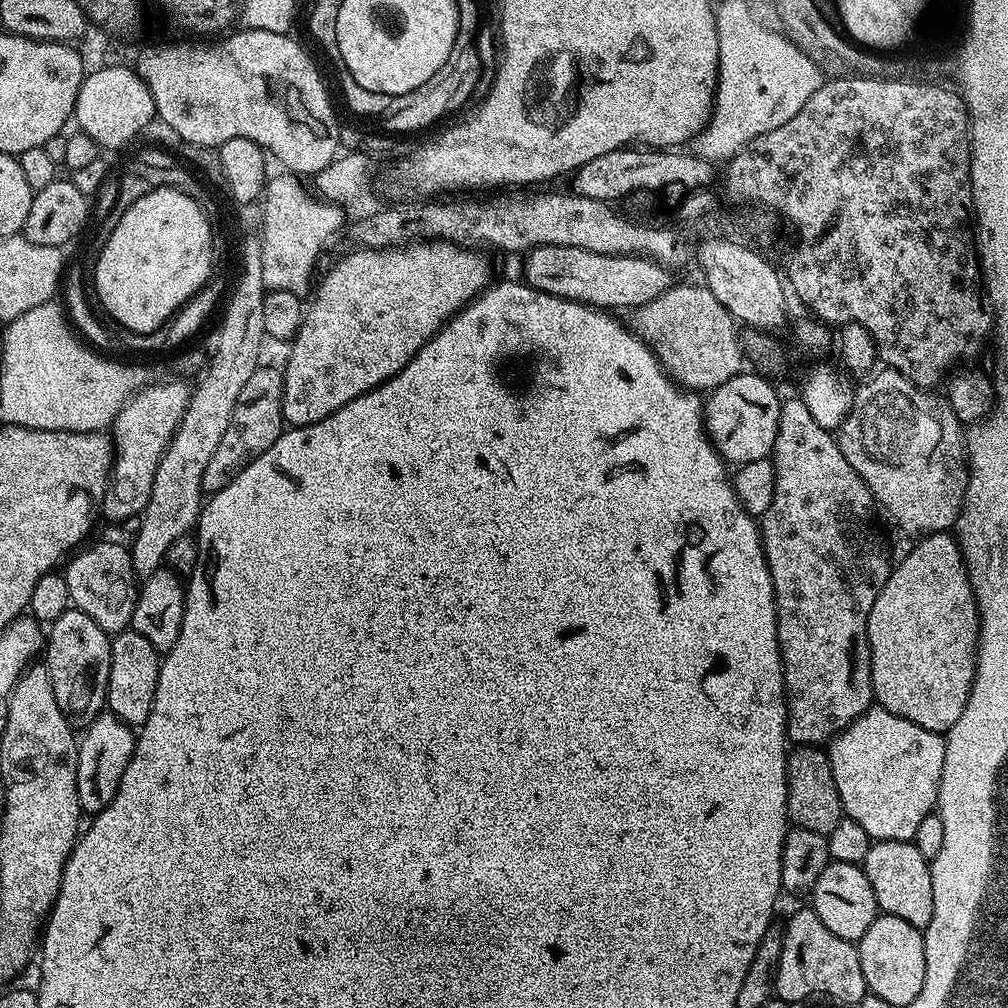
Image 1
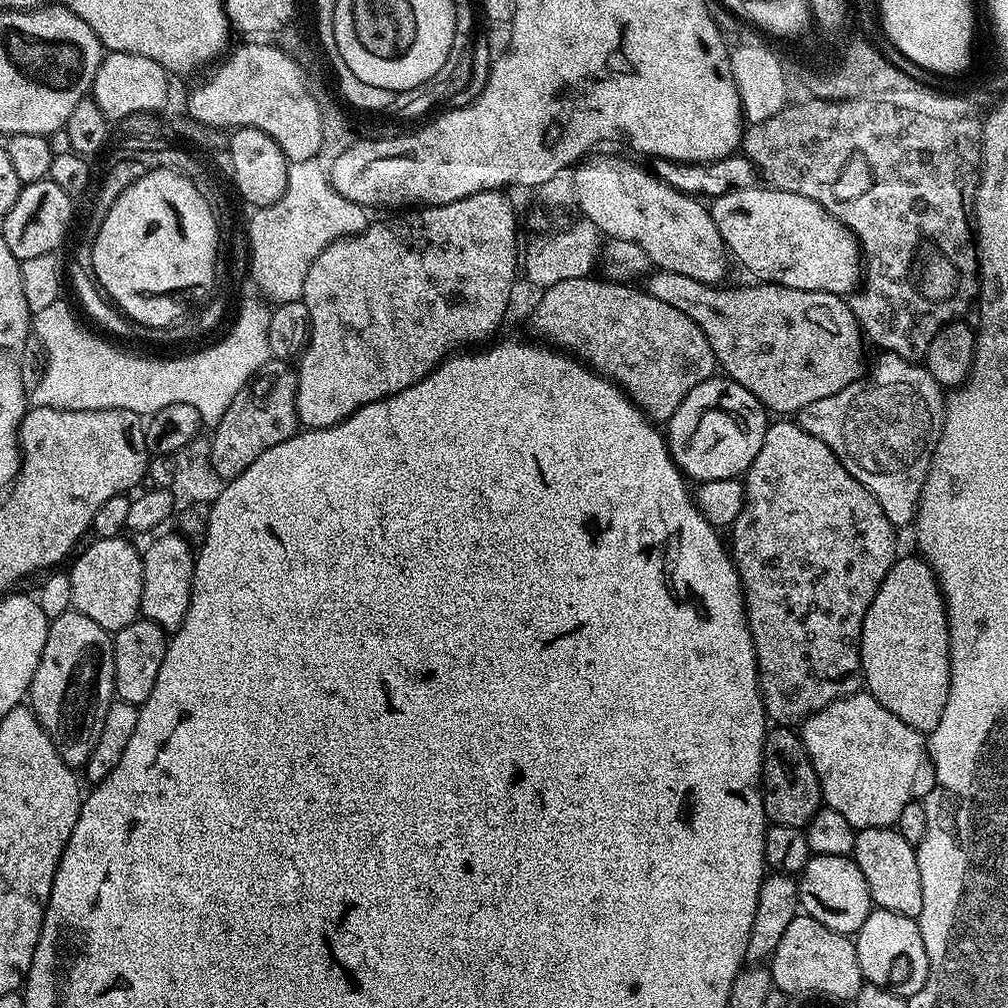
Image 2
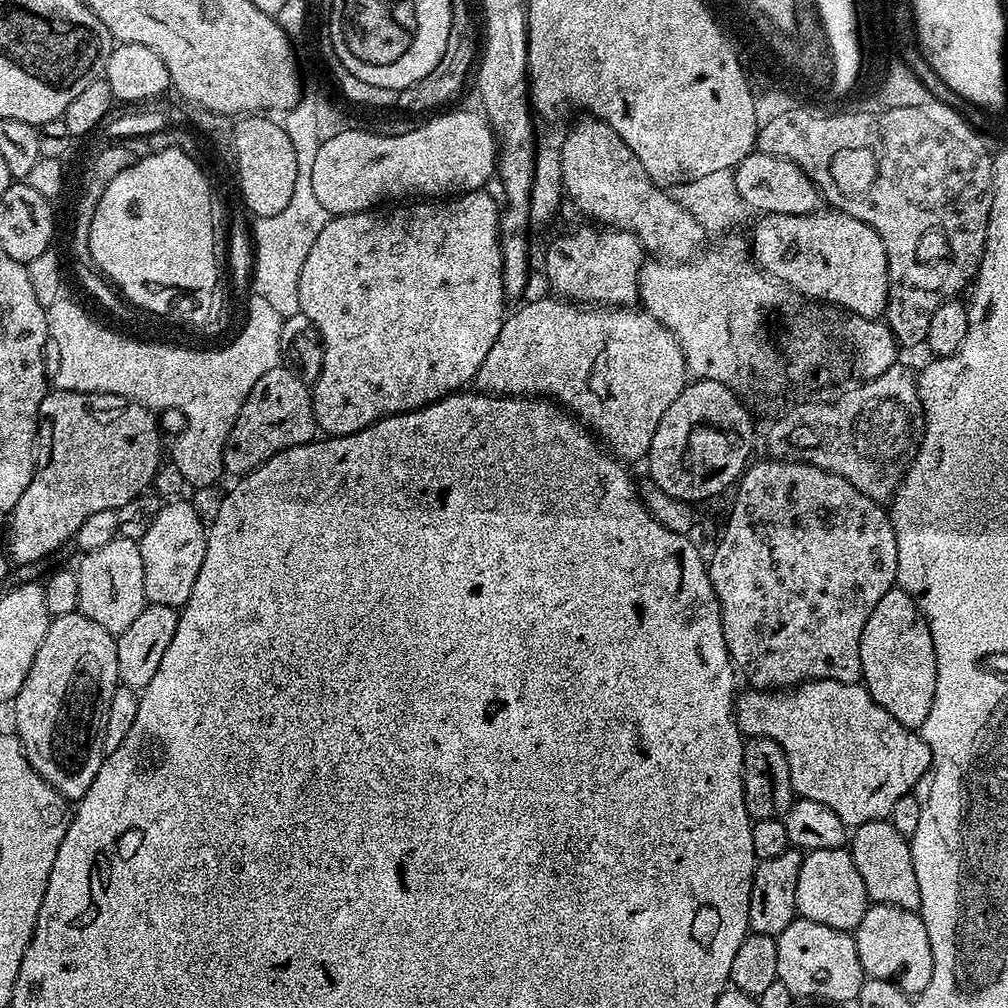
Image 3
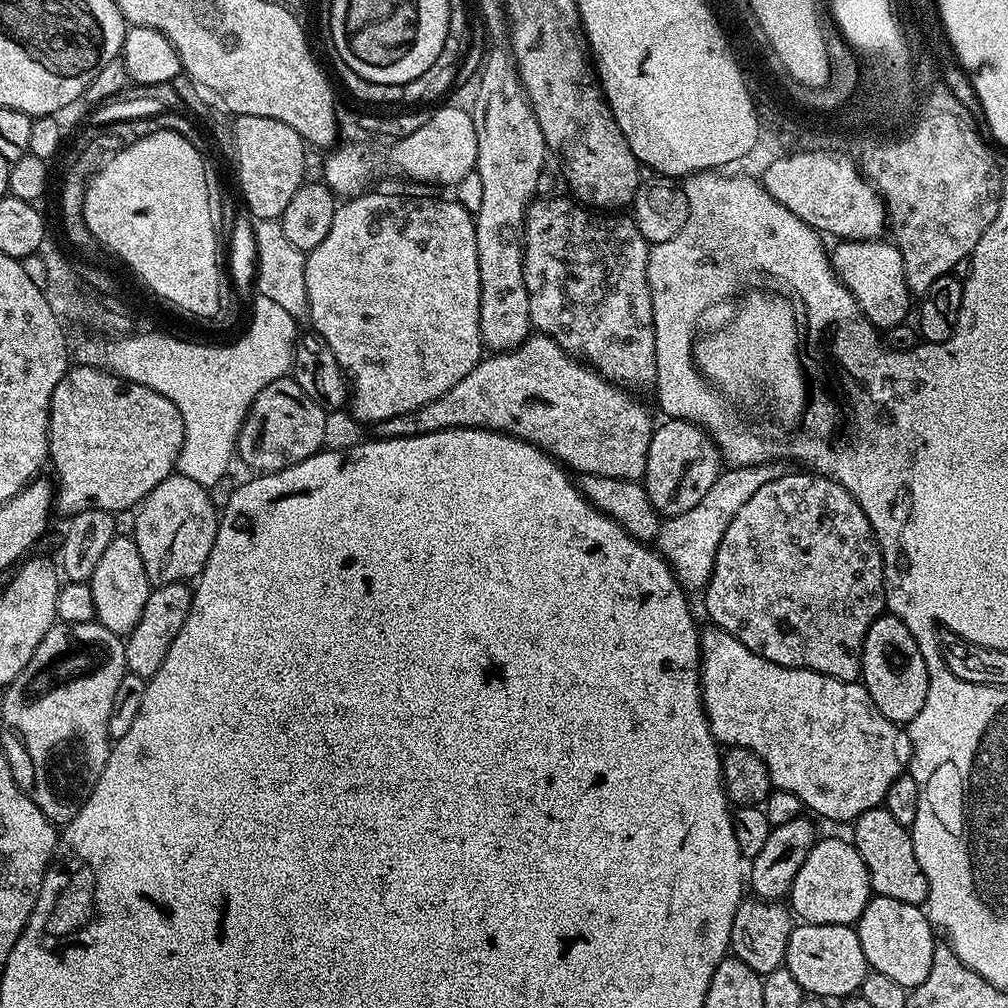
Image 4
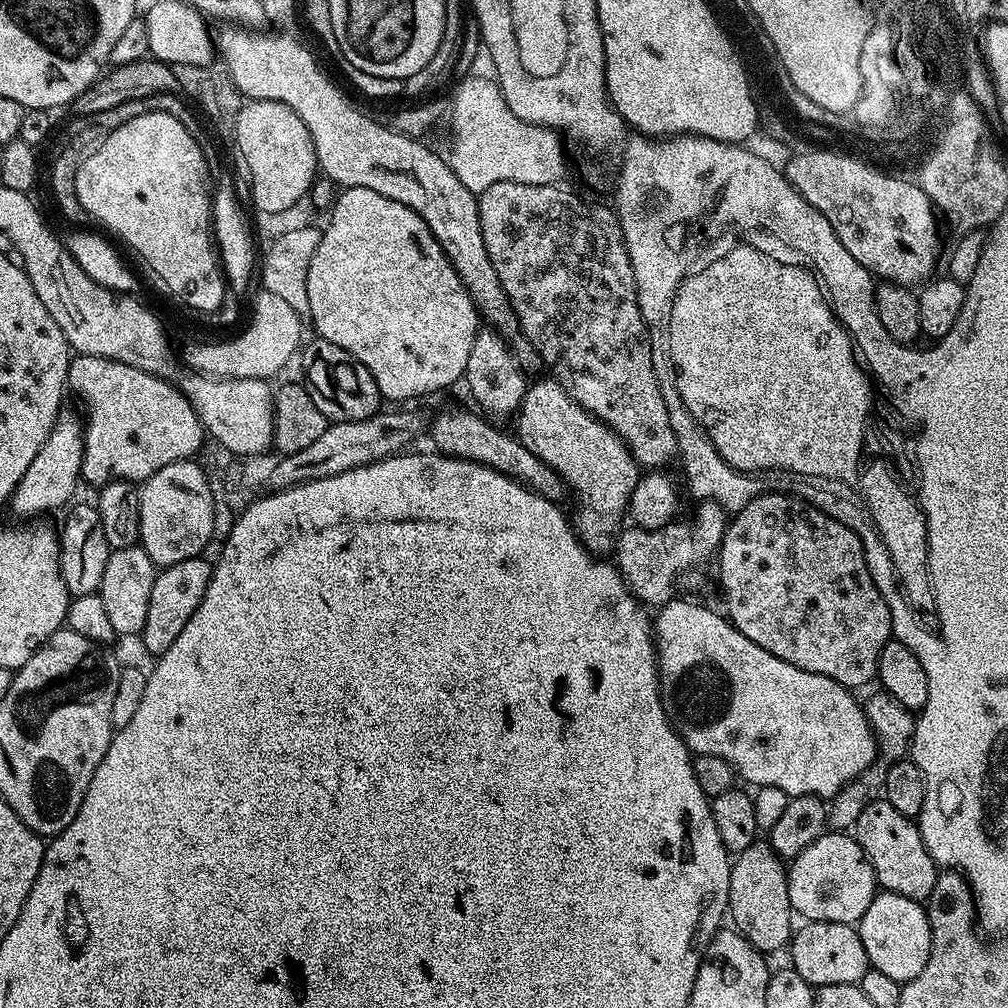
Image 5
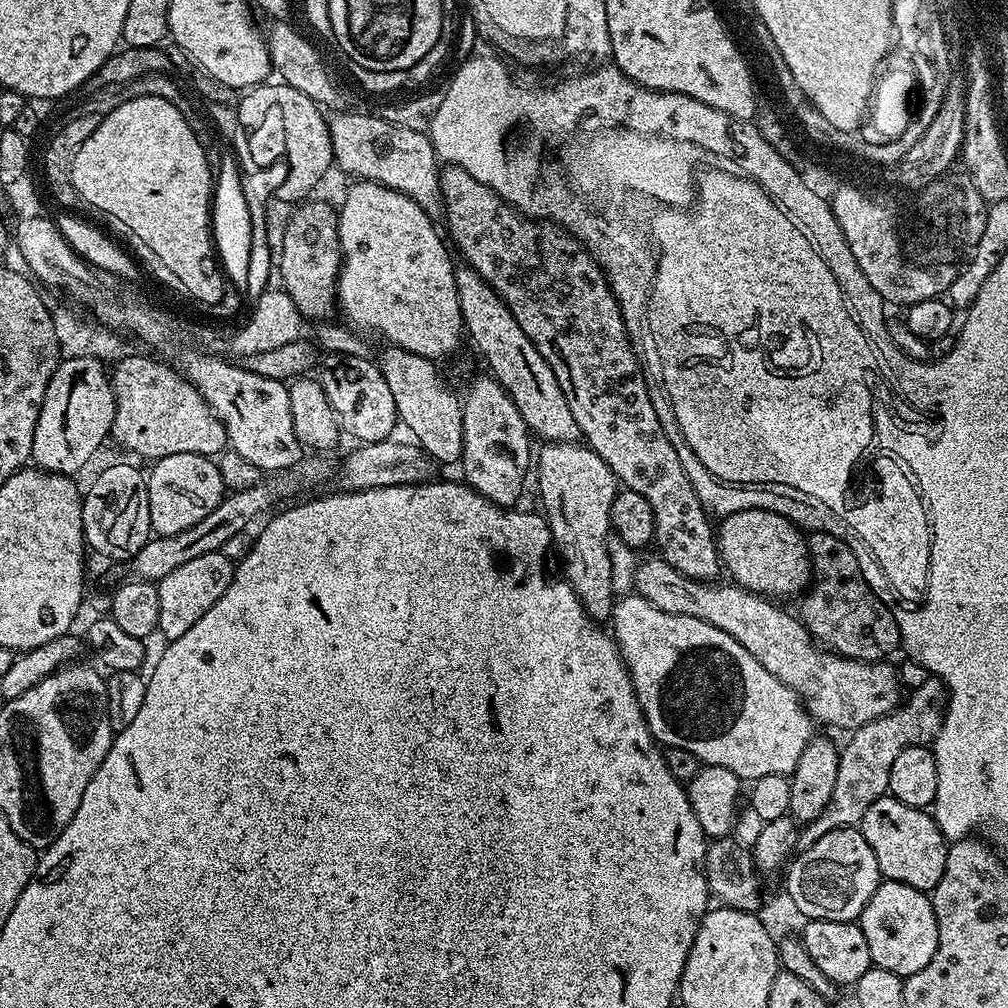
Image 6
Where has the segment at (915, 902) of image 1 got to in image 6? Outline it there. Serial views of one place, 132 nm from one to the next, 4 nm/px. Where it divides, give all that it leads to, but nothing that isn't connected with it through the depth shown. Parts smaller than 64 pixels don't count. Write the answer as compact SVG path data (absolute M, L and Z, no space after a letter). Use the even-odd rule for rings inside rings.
M885 794L866 810L858 825L860 833L870 842L870 850L874 850L874 858L878 858L878 870L884 880L902 882L906 886L914 886L920 892L931 893L938 886L938 878L942 878L946 866L946 854L949 841L944 839L942 830L936 825L931 811L914 806L906 806L906 802L898 802L893 796Z

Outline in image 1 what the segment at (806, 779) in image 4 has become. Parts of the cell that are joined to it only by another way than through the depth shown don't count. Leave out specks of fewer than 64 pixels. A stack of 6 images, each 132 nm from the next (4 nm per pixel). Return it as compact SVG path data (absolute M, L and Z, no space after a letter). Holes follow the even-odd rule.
M873 706L858 717L851 726L833 736L827 745L828 761L834 770L834 786L842 798L844 815L858 822L873 840L915 841L922 818L933 815L936 795L942 778L942 762L946 758L945 737L938 732L919 728L901 716Z

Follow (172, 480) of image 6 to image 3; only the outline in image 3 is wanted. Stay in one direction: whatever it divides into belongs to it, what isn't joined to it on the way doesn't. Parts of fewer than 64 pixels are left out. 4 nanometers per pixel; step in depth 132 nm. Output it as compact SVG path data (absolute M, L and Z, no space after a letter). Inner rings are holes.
M187 499L172 500L158 510L154 522L150 522L150 530L138 541L144 567L144 599L149 604L161 604L177 610L184 607L190 598L190 590L194 590L194 578L198 578L198 570L202 570L202 562L206 558L208 533L206 524L200 520L194 506Z

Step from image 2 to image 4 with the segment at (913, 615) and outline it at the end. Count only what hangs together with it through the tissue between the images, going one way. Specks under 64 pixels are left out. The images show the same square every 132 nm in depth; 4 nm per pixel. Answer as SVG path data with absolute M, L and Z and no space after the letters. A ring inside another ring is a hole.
M882 615L873 622L870 630L866 630L860 674L864 689L870 694L874 706L878 706L878 710L882 710L882 714L890 718L892 724L907 726L920 713L922 706L926 706L926 658L922 658L922 650L918 650L914 634L906 630L906 622L897 616Z

